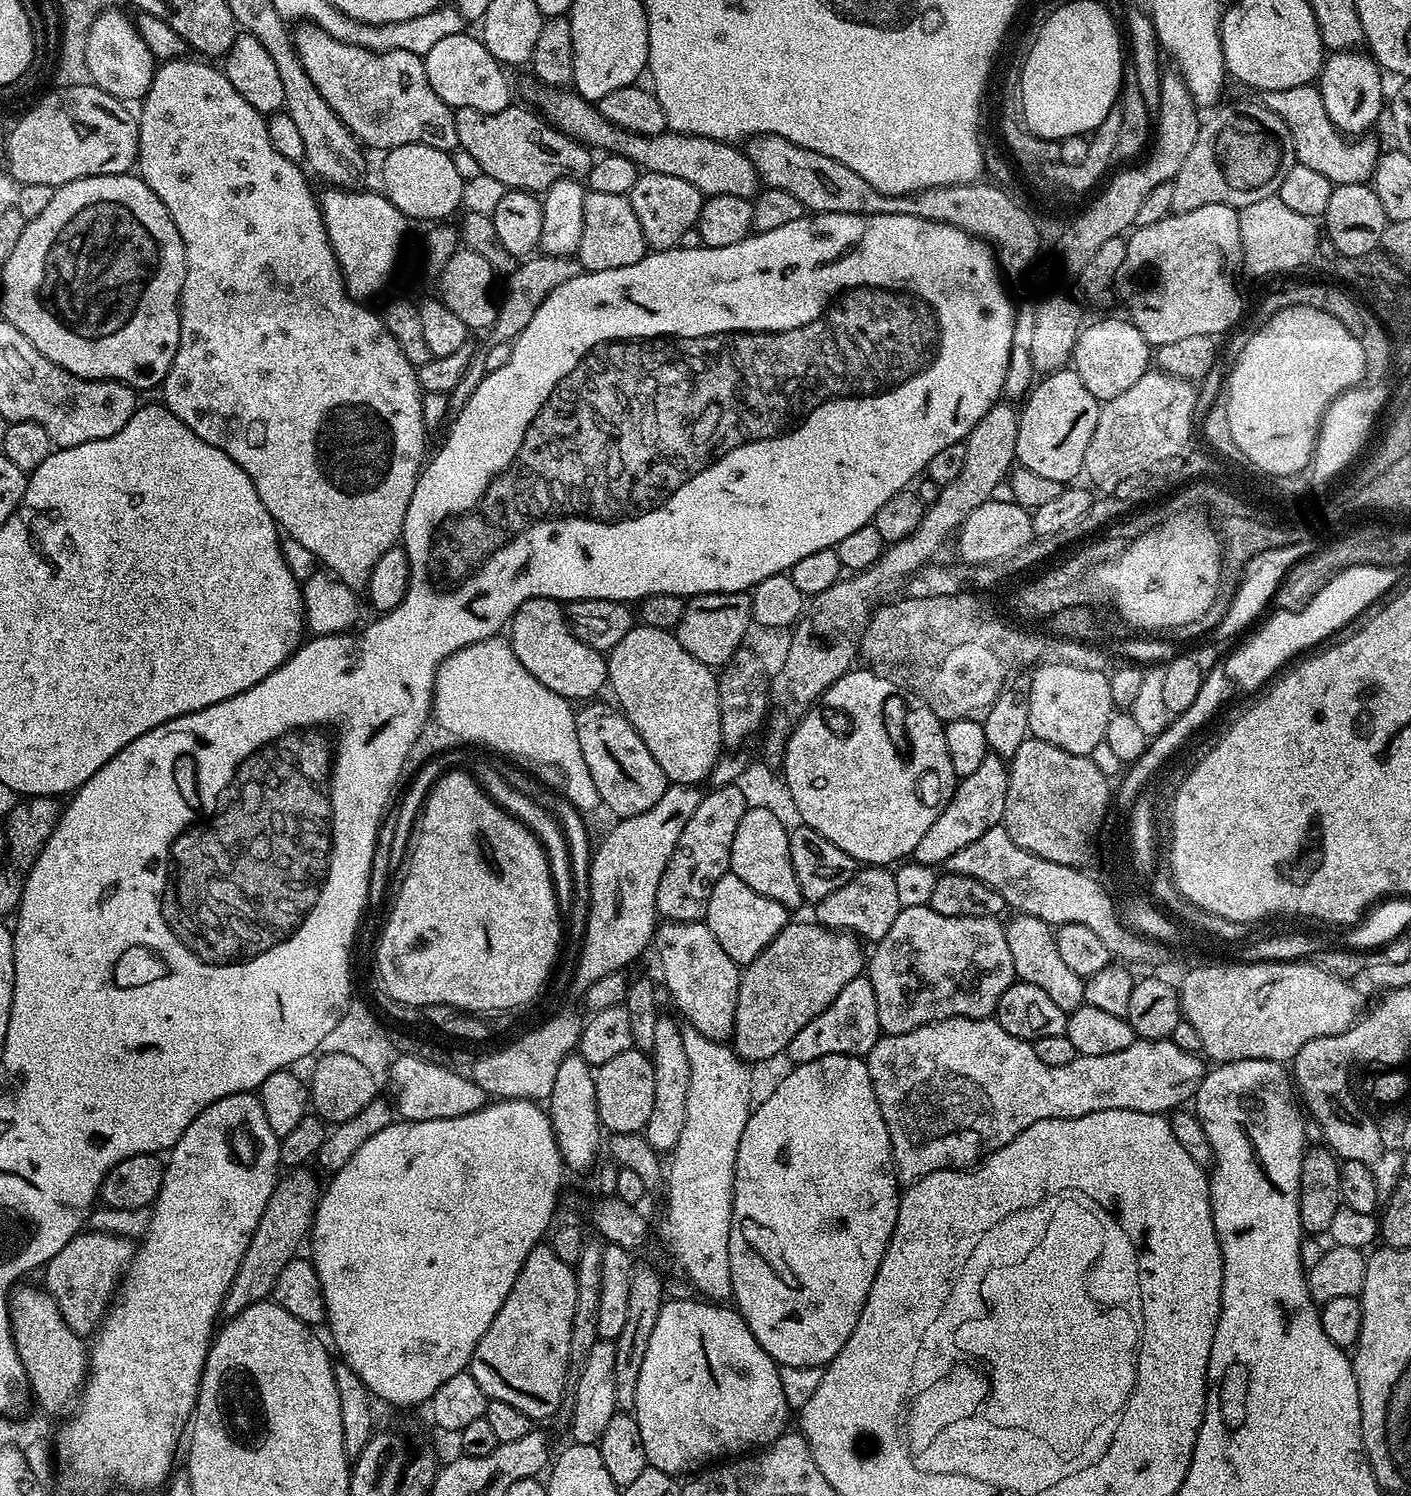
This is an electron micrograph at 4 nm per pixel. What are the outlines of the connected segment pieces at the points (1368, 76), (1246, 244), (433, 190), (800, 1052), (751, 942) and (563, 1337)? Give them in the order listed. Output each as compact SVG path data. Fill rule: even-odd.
M1345 50L1342 52L1332 52L1325 59L1318 77L1318 87L1322 106L1326 106L1326 114L1330 114L1330 122L1334 122L1336 129L1345 137L1356 138L1361 134L1367 133L1368 128L1380 116L1380 111L1385 111L1386 96L1384 100L1384 84L1380 81L1382 69L1371 55L1364 50Z
M1278 196L1251 203L1239 211L1238 218L1243 275L1245 272L1252 278L1262 278L1300 268L1313 258L1318 248L1317 223L1290 210Z
M407 144L391 149L384 160L384 188L389 202L405 217L440 222L461 207L465 180L454 170L451 155L425 144Z
M861 974L846 982L846 986L842 986L842 994L838 994L838 998L834 998L834 1002L830 1002L830 1006L818 1014L818 1018L806 1022L806 1026L802 1026L802 1030L790 1038L787 1054L795 1065L814 1062L830 1054L864 1058L881 1035L874 986L868 981L867 975Z
M729 870L722 878L718 878L718 882L710 890L704 920L714 938L718 938L718 946L722 946L726 954L730 954L737 966L747 966L789 924L790 912L778 901L758 894L758 890L750 890L750 886L742 882L742 878Z
M547 1243L537 1244L468 1361L467 1371L489 1400L507 1402L534 1422L559 1410L568 1378L570 1330L577 1302L575 1267L558 1258Z

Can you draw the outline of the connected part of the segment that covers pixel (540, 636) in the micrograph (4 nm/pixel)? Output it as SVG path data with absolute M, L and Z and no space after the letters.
M545 596L530 598L522 602L520 609L510 621L510 643L514 654L542 686L554 694L563 696L569 702L588 702L597 694L600 687L608 684L608 665L605 657L586 646L572 633L571 623L561 601Z

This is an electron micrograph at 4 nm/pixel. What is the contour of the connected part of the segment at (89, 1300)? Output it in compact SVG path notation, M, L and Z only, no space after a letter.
M84 1230L66 1242L66 1246L62 1246L62 1250L58 1250L58 1254L43 1265L43 1287L54 1298L66 1326L70 1326L77 1336L87 1337L103 1321L104 1313L117 1291L118 1281L132 1263L134 1248L128 1244L131 1243L123 1236Z

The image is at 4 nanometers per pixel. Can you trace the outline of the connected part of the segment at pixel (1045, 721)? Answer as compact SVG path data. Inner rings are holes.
M1044 662L1035 672L1032 693L1026 696L1030 710L1029 733L1070 754L1092 756L1095 748L1104 744L1108 719L1114 715L1108 676L1065 662Z

